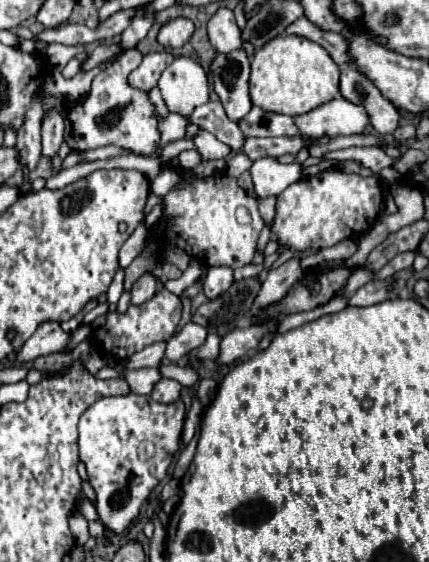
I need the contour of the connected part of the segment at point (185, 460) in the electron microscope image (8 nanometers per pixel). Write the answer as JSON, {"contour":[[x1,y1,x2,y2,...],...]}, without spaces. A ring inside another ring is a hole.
{"contour":[[198,428,191,442,187,446,185,446,185,448,181,451,177,459,177,462,173,470,174,479,181,479,185,475,195,455,199,436,200,430]]}

